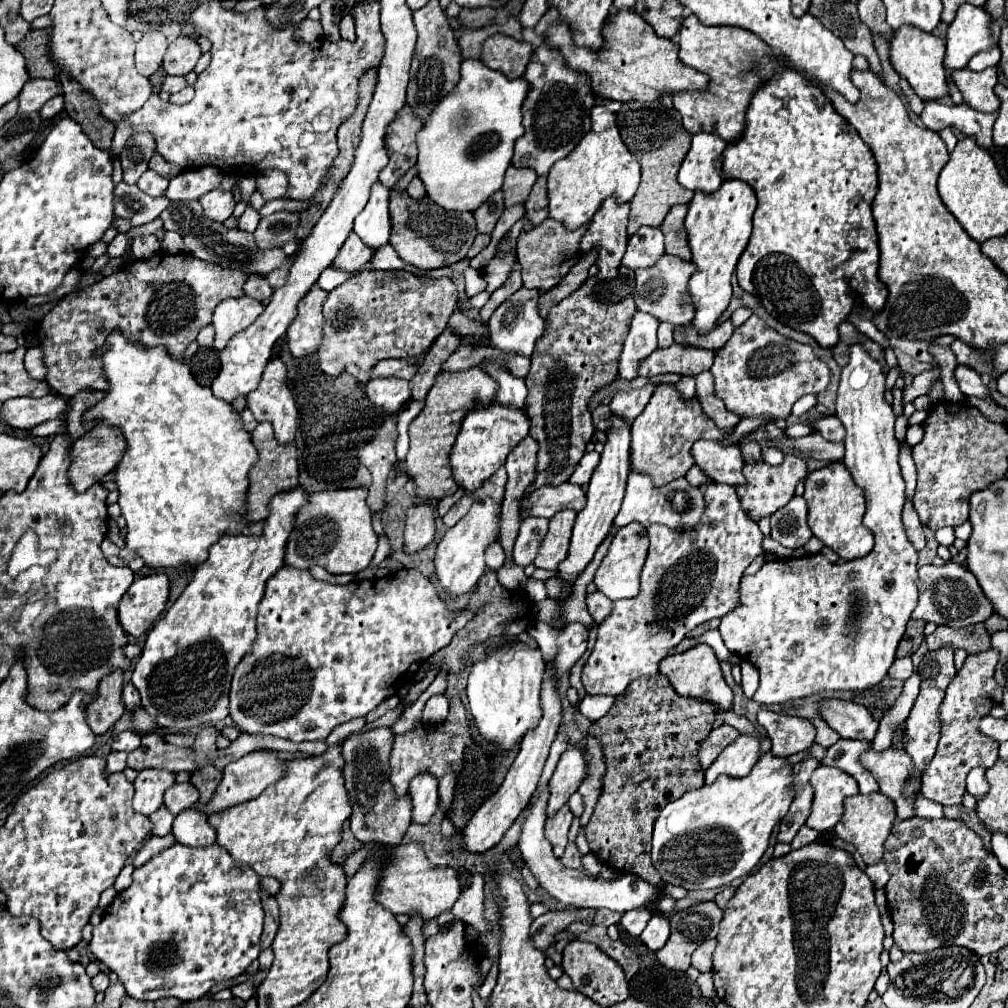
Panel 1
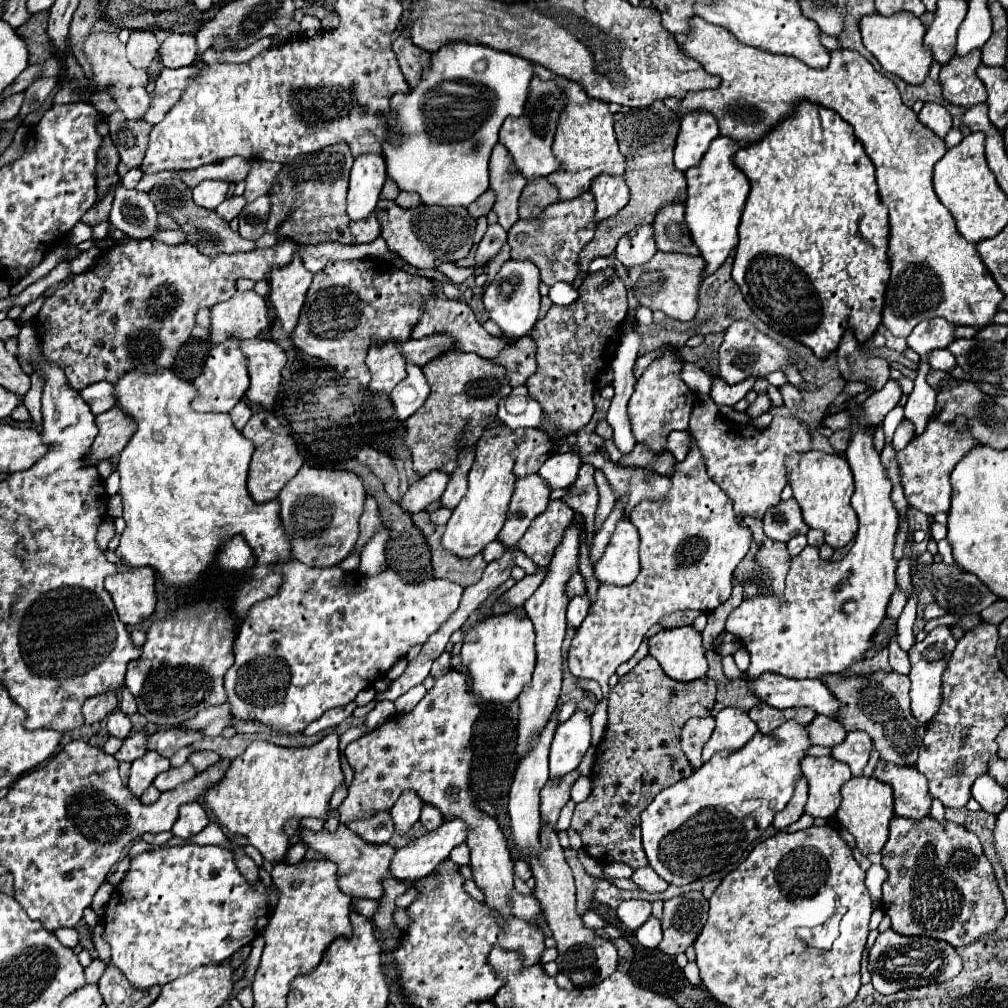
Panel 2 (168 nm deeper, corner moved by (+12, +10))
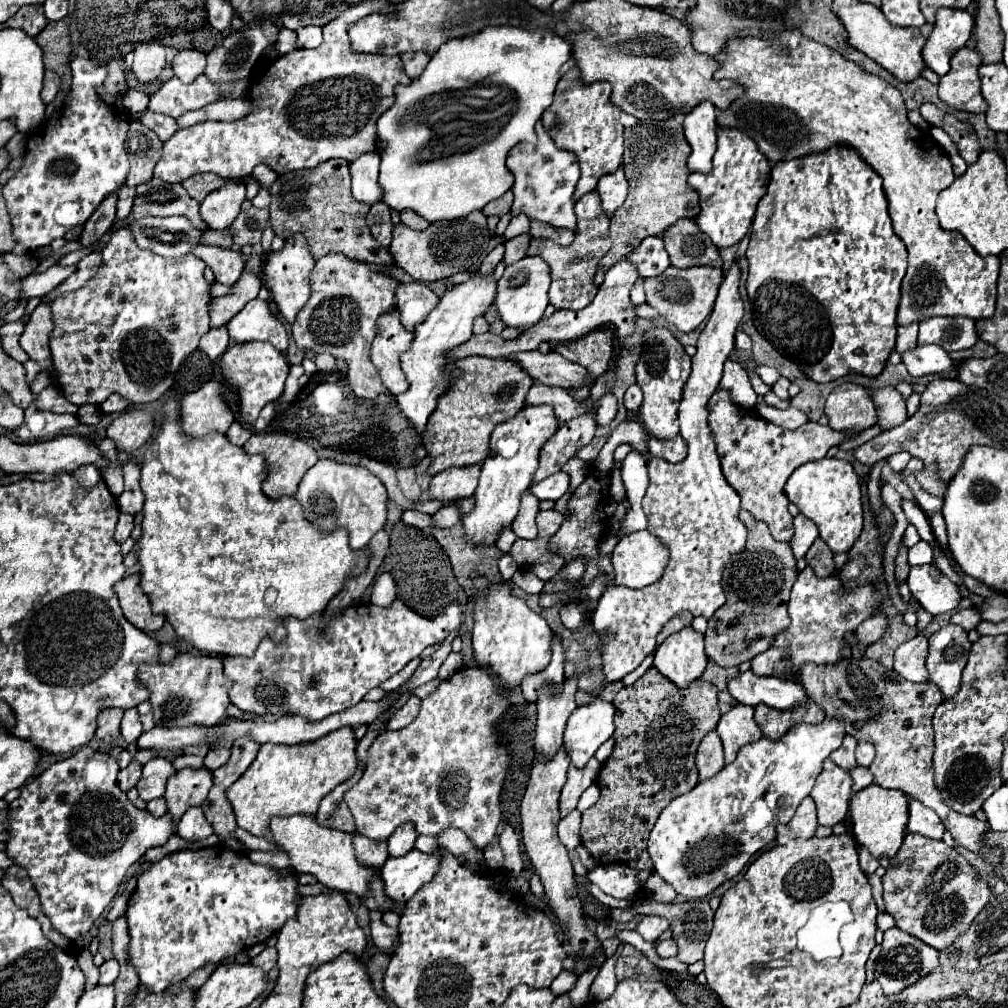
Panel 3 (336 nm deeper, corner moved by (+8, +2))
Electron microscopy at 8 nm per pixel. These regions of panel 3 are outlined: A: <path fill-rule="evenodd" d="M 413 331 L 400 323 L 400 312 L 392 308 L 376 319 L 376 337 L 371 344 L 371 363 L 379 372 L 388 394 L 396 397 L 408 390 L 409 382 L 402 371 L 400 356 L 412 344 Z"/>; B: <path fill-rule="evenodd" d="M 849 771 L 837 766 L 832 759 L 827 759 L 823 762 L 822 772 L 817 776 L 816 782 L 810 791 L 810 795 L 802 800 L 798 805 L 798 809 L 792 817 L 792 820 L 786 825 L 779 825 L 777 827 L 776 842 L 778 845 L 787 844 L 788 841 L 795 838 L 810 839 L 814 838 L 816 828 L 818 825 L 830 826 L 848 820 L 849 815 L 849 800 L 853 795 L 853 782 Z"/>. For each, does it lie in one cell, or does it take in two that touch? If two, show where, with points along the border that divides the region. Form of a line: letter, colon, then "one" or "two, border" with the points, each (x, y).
A: one
B: two, border (810, 795), (815, 805), (817, 821), (819, 823)

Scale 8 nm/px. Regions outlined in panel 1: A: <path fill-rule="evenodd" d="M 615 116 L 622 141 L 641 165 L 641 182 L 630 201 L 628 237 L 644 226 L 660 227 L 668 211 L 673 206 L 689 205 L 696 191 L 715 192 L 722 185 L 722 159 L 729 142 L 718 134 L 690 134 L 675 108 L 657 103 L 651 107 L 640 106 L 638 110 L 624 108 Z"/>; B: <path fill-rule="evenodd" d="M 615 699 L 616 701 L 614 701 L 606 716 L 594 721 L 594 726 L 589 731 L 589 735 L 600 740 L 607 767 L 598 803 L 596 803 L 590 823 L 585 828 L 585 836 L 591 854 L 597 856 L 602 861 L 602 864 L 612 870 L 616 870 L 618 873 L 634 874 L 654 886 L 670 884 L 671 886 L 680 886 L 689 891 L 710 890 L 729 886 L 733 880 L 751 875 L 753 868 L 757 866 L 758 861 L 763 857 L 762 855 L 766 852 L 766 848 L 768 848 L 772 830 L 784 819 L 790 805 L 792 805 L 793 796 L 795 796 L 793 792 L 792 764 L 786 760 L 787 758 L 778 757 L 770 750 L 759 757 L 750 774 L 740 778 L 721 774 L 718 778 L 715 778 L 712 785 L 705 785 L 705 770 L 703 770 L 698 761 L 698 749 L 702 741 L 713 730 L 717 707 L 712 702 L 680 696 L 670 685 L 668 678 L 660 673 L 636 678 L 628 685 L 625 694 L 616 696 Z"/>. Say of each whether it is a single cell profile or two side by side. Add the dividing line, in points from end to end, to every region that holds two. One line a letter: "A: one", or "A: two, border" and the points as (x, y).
A: two, border (693, 135), (690, 139), (689, 148), (679, 165), (676, 178), (679, 183), (695, 192)
B: two, border (704, 785), (673, 798), (654, 820), (650, 859), (662, 883)

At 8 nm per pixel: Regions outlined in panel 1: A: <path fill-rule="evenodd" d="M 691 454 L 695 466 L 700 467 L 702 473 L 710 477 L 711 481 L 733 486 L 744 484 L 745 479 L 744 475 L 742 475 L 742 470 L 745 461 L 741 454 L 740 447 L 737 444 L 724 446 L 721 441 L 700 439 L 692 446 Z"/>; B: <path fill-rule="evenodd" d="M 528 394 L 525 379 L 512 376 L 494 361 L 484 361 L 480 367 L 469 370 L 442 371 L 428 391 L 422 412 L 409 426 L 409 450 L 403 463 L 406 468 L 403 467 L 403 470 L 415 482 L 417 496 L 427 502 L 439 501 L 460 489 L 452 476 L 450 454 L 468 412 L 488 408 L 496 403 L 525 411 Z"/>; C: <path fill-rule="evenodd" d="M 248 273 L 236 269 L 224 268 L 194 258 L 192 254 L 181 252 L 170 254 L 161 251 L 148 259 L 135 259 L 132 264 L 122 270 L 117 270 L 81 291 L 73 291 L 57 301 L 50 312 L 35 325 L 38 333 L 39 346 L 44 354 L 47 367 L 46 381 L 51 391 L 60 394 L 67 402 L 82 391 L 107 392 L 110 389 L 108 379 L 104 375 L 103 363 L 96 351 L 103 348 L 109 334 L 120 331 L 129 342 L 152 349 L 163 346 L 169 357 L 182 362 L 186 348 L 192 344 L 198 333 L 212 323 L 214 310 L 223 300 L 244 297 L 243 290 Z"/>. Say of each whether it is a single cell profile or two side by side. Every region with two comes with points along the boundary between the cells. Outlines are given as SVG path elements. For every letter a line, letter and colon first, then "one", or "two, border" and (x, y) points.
A: one
B: two, border (479, 367), (498, 385), (495, 395), (497, 402)
C: one

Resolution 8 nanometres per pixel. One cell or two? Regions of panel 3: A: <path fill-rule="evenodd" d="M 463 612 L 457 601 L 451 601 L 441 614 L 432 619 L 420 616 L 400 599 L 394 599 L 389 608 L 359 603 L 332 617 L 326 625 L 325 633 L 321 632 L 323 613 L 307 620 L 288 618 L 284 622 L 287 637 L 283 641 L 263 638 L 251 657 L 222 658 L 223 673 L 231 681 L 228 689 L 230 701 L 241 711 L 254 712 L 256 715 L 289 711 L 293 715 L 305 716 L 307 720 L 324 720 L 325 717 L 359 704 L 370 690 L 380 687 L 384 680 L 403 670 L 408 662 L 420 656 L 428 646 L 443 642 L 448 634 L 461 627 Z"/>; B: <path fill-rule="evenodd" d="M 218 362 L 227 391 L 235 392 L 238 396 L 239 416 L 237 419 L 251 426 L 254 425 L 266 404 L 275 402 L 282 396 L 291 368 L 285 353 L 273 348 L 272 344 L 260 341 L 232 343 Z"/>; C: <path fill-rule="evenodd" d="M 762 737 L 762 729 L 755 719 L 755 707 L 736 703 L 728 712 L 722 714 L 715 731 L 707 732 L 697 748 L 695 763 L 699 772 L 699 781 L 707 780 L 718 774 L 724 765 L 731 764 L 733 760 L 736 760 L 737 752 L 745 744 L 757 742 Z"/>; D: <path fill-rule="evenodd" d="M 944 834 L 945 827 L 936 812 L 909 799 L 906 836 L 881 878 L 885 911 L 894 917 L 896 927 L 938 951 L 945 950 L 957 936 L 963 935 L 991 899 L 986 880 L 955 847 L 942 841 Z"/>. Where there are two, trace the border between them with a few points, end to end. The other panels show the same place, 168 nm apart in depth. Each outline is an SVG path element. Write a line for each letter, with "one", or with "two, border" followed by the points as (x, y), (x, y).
A: one
B: one
C: two, border (715, 730), (722, 744), (725, 764)
D: two, border (907, 833), (913, 832), (941, 840)

